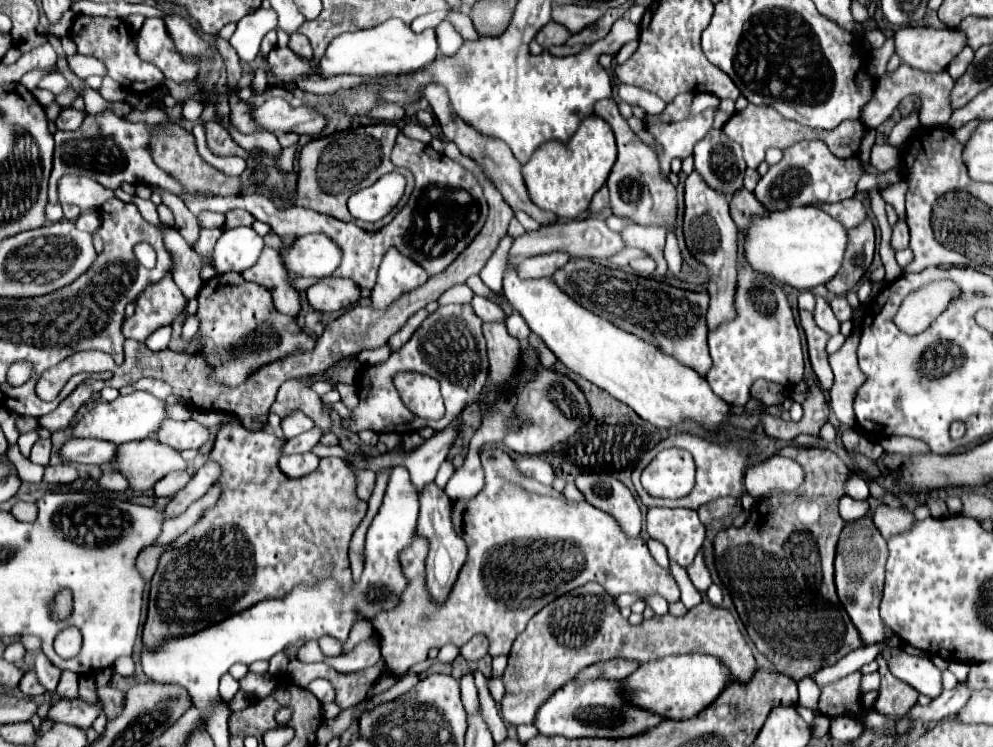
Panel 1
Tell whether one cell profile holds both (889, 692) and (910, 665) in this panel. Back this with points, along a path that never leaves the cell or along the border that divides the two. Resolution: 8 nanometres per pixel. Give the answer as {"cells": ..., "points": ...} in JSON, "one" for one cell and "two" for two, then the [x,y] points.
{"cells":"two","points":[[888,662],[889,670],[893,676],[906,682],[920,693]]}

